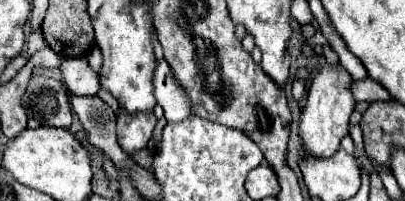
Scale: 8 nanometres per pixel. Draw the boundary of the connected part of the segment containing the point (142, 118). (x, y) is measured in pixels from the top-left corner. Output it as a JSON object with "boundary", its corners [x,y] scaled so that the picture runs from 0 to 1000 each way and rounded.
{"boundary":[[[299,542],[289,582],[289,692],[304,751],[314,771],[328,771],[328,751],[363,731],[378,672],[383,612],[388,612],[388,582],[378,572],[378,552],[319,572]]]}

